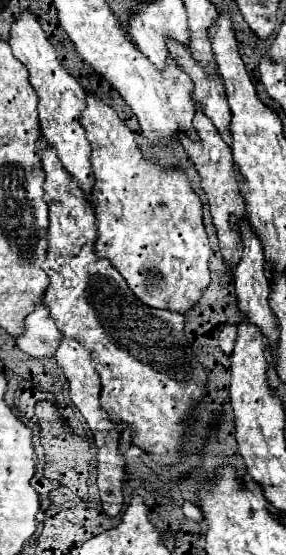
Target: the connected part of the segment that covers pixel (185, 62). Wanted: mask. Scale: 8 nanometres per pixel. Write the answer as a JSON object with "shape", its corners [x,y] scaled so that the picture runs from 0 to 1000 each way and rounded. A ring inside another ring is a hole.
{"shape":[[[591,72],[584,86],[591,86],[598,101],[626,112],[626,119],[640,123],[640,130],[661,133],[661,141],[675,144],[675,151],[682,151],[682,162],[675,162],[682,184],[710,191],[717,209],[759,227],[759,234],[773,238],[780,252],[801,256],[801,259],[815,259],[815,249],[808,249],[808,238],[801,238],[808,198],[801,198],[794,177],[787,177],[787,159],[773,151],[773,137],[766,133],[724,137],[717,126],[703,123],[703,115],[626,76]]]}

